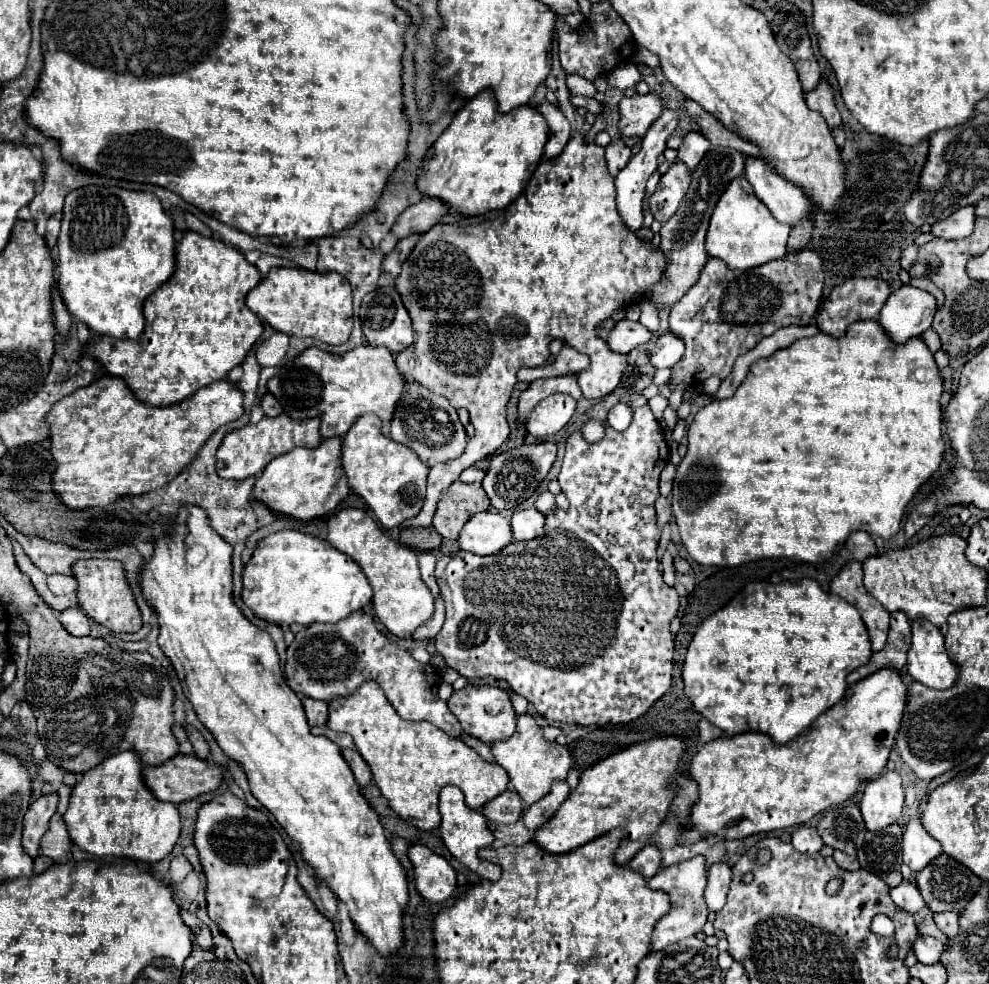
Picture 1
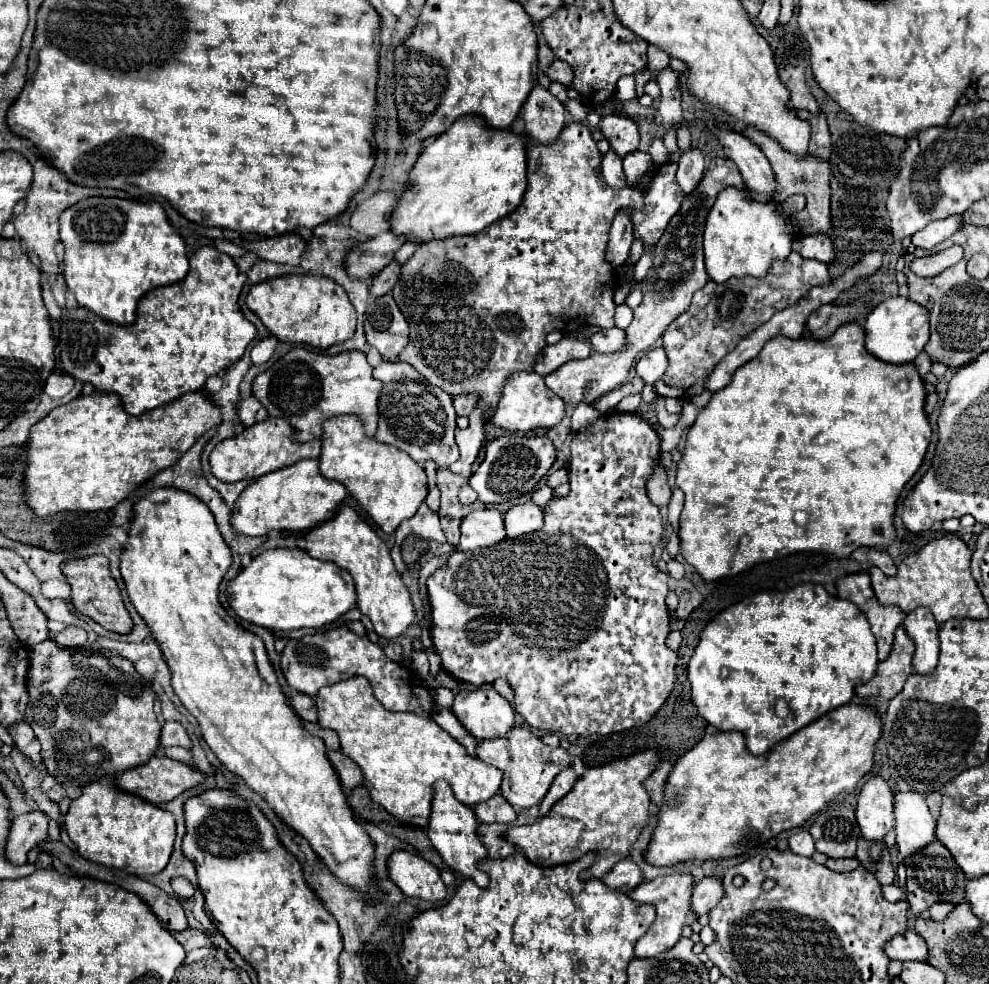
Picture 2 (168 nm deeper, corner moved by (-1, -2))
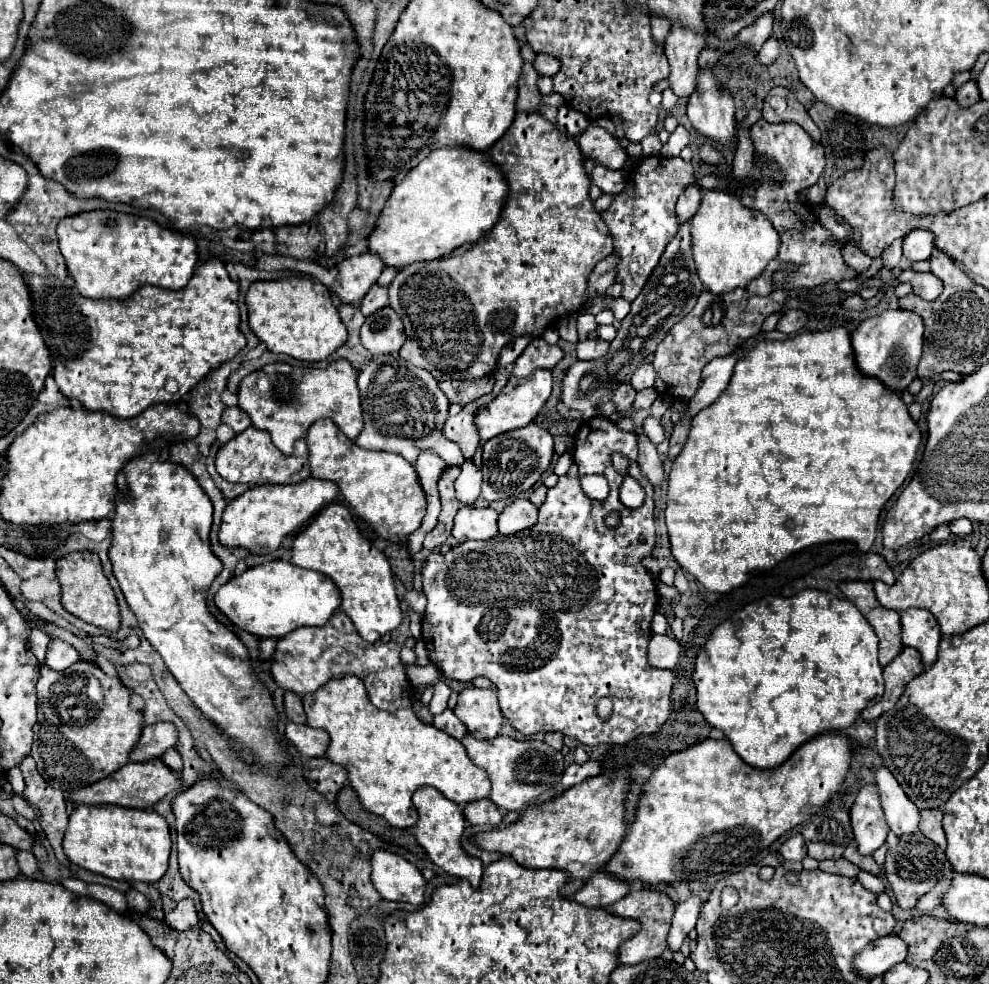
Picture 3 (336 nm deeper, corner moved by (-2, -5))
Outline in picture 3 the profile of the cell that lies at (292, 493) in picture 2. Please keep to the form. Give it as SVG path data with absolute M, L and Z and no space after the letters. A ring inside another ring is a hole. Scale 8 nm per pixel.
M315 477L291 485L257 485L225 507L219 527L219 541L227 547L245 547L251 553L273 553L287 535L315 519L315 515L337 501L337 497L337 483Z

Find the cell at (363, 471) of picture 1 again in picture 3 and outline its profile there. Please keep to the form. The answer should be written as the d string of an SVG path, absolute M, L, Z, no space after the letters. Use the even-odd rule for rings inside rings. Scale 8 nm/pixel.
M319 419L309 427L307 445L311 475L317 479L335 481L353 511L371 523L383 539L405 537L419 529L427 509L427 497L415 467L401 455L361 449L355 441L347 439L331 419Z

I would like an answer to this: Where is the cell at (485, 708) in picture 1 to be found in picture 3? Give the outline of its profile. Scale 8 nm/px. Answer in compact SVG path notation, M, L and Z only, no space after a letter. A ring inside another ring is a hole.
M467 687L459 693L457 707L453 709L461 723L465 723L469 735L475 739L493 739L499 735L503 725L503 713L499 707L497 693L491 689Z

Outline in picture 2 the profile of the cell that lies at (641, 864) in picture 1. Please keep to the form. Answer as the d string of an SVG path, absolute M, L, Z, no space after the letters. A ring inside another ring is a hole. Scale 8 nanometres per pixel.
M624 858L618 864L614 864L614 868L608 874L604 874L600 880L612 890L628 894L630 890L634 890L638 884L644 882L644 876L630 858Z

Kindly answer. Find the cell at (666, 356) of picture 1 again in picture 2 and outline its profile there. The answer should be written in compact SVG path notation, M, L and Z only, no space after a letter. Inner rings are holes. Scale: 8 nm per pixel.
M652 348L646 354L642 354L642 358L636 362L636 374L646 382L646 384L654 384L656 380L660 380L666 372L668 360L664 354L664 348Z

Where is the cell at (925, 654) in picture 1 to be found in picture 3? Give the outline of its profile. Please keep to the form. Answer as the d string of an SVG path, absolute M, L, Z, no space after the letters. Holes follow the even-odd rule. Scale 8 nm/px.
M907 609L901 613L901 641L921 653L923 667L931 667L937 659L941 631L937 619L927 609Z

